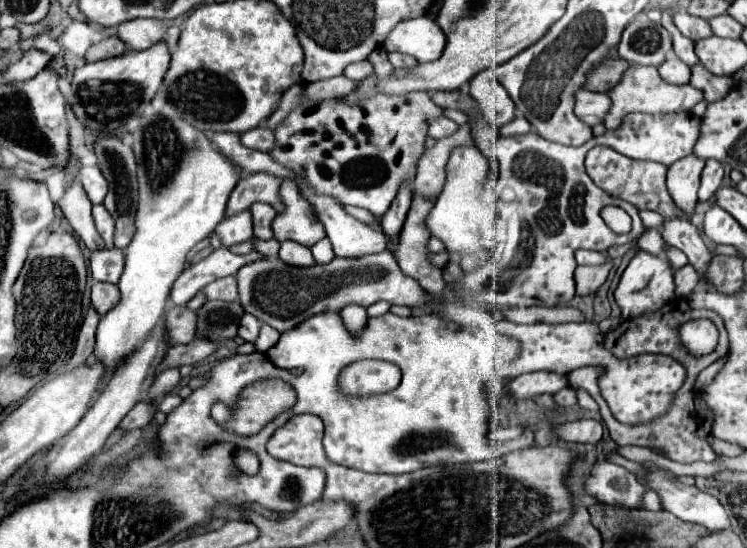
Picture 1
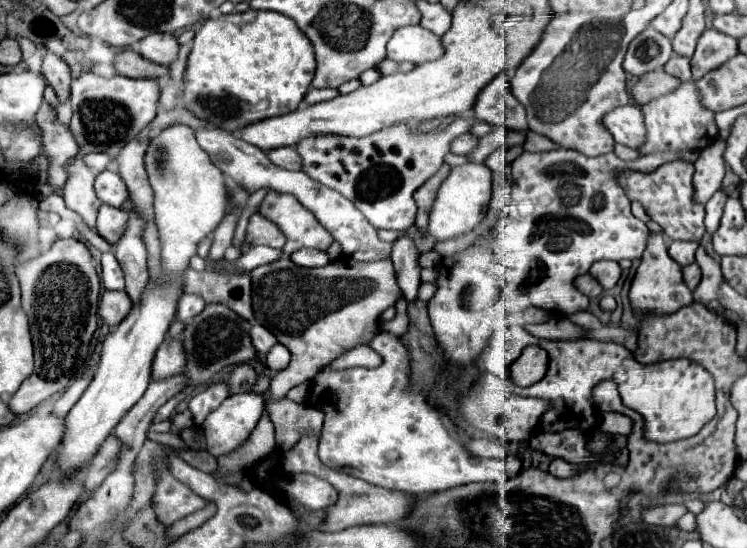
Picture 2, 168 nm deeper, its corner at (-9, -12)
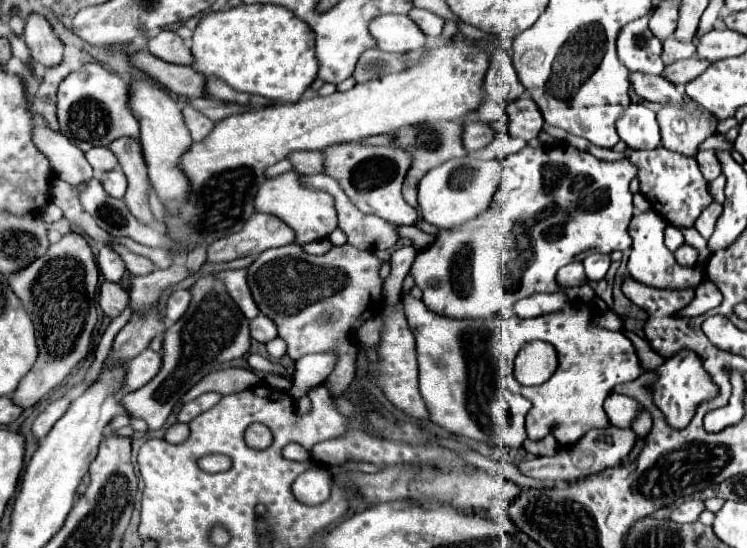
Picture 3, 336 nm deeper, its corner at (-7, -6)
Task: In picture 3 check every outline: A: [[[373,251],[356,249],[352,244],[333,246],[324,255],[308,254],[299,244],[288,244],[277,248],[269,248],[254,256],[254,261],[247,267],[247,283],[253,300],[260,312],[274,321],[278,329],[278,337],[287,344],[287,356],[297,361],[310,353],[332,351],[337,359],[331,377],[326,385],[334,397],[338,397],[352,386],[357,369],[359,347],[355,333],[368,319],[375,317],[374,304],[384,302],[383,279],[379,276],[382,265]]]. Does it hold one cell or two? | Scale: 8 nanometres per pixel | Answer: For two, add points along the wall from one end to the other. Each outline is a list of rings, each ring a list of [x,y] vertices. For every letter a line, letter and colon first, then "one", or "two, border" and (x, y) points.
A: one

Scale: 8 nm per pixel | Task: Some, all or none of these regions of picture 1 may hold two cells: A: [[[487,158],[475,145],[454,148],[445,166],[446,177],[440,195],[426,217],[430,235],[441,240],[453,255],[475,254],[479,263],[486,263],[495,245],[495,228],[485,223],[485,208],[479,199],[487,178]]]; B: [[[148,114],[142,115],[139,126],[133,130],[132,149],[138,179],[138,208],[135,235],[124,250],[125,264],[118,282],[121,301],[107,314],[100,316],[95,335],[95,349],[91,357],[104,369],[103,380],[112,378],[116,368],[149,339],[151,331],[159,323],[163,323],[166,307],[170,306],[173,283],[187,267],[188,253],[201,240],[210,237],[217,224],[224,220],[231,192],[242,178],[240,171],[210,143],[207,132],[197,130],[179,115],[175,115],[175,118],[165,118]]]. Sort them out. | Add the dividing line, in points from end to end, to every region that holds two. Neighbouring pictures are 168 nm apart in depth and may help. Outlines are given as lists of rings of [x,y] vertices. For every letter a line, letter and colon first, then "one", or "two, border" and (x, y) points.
A: one
B: one

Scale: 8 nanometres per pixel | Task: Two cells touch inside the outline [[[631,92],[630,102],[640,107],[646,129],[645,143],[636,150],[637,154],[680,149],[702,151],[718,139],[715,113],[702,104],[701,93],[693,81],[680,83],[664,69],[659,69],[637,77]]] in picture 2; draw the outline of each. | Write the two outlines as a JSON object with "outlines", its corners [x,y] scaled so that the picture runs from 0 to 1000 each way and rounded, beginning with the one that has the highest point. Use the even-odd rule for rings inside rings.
{"outlines":[[[[889,126],[867,131],[865,137],[853,141],[851,153],[845,166],[843,186],[858,195],[874,179],[902,166],[908,155],[910,155],[909,146],[892,135]]],[[[928,148],[910,151],[902,166],[861,190],[857,201],[861,208],[865,246],[863,261],[851,274],[855,283],[910,272],[940,276],[963,250],[957,206],[940,190],[938,170]]]]}

